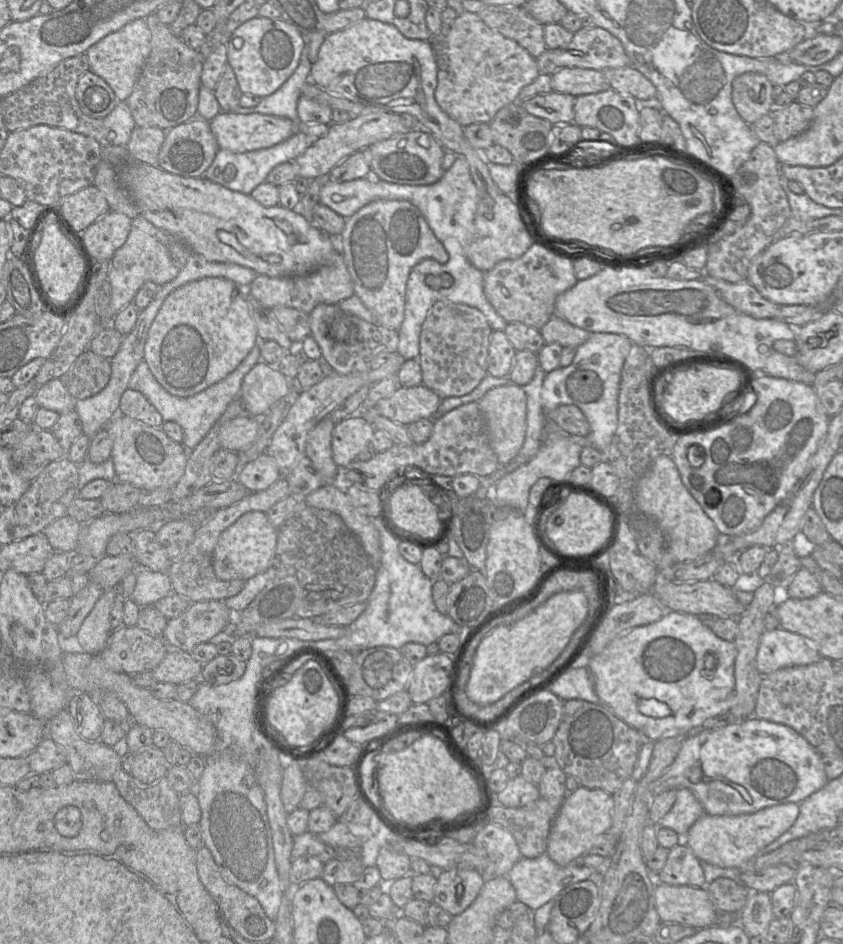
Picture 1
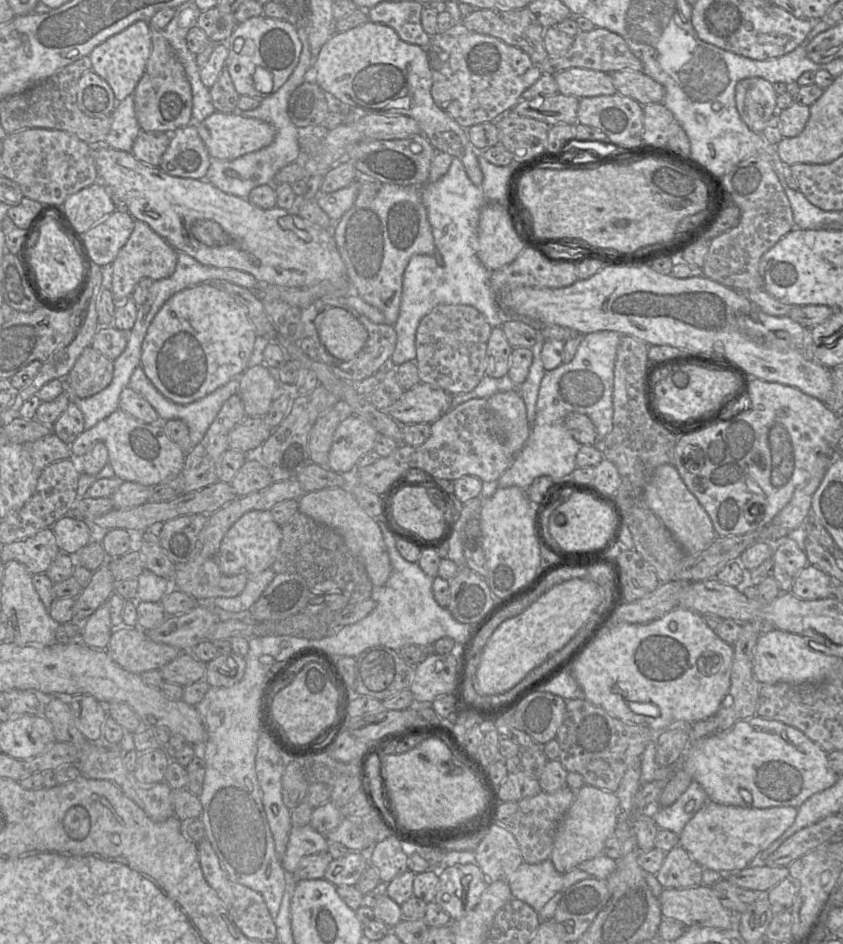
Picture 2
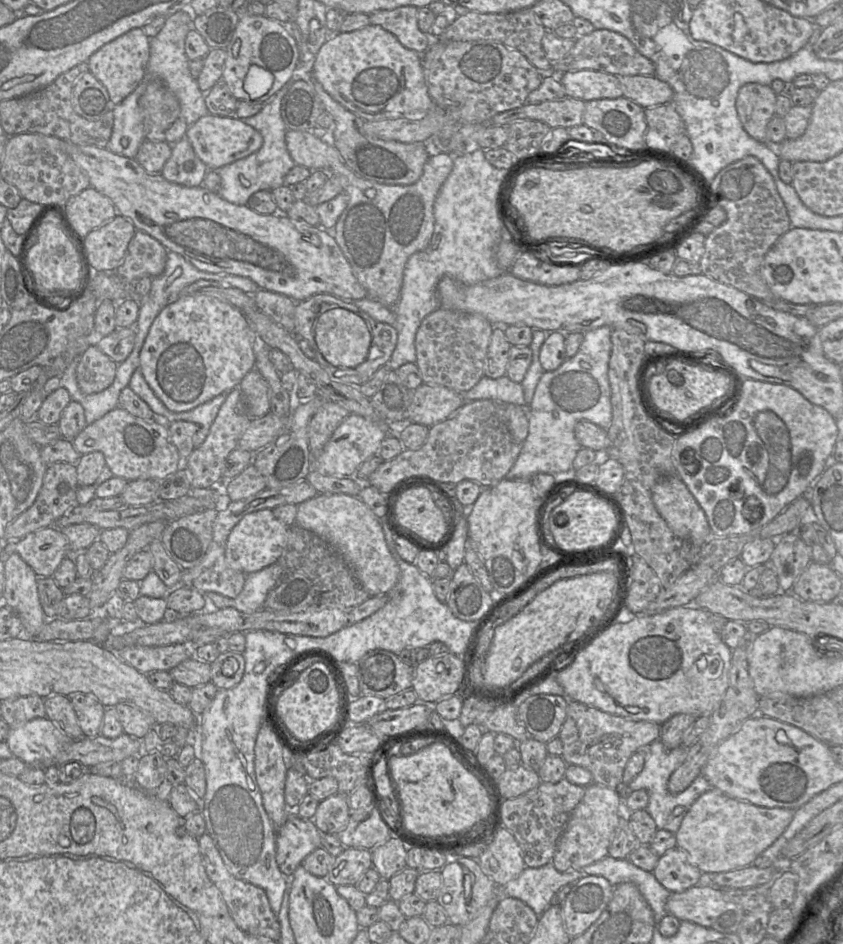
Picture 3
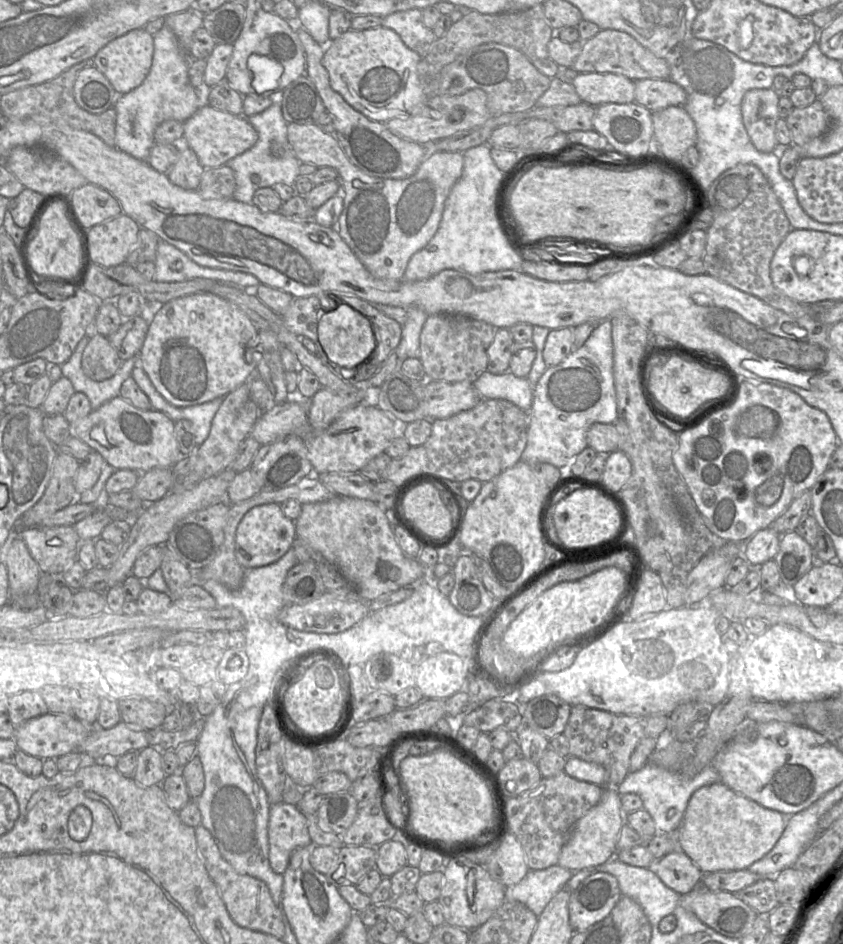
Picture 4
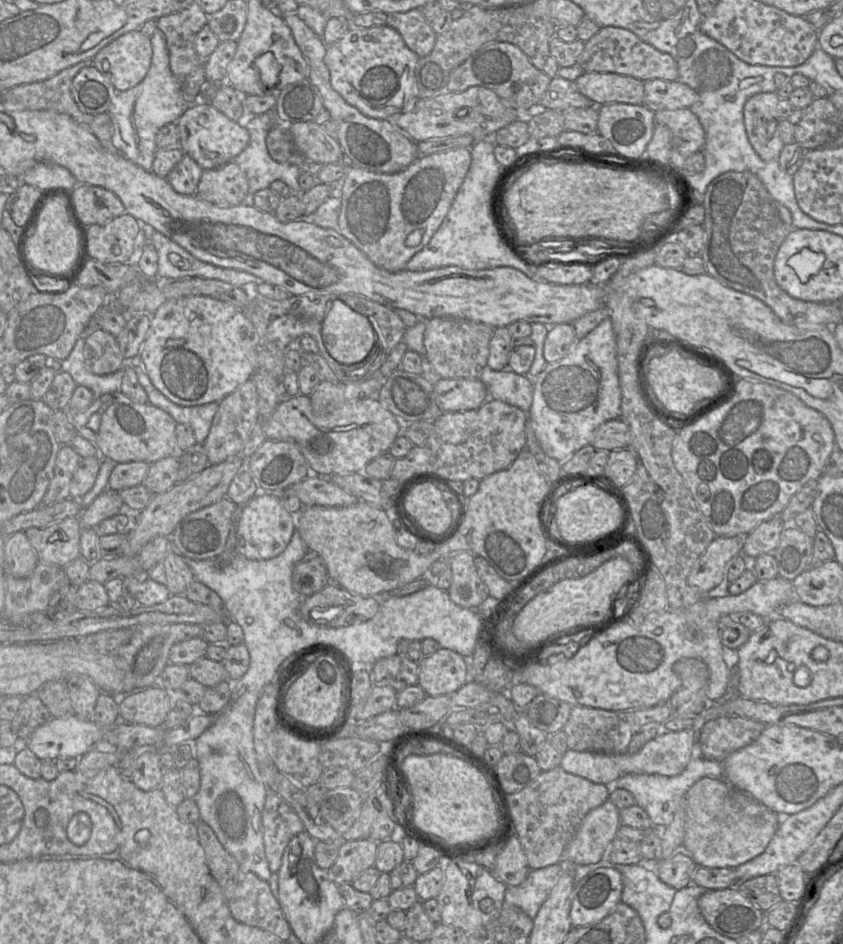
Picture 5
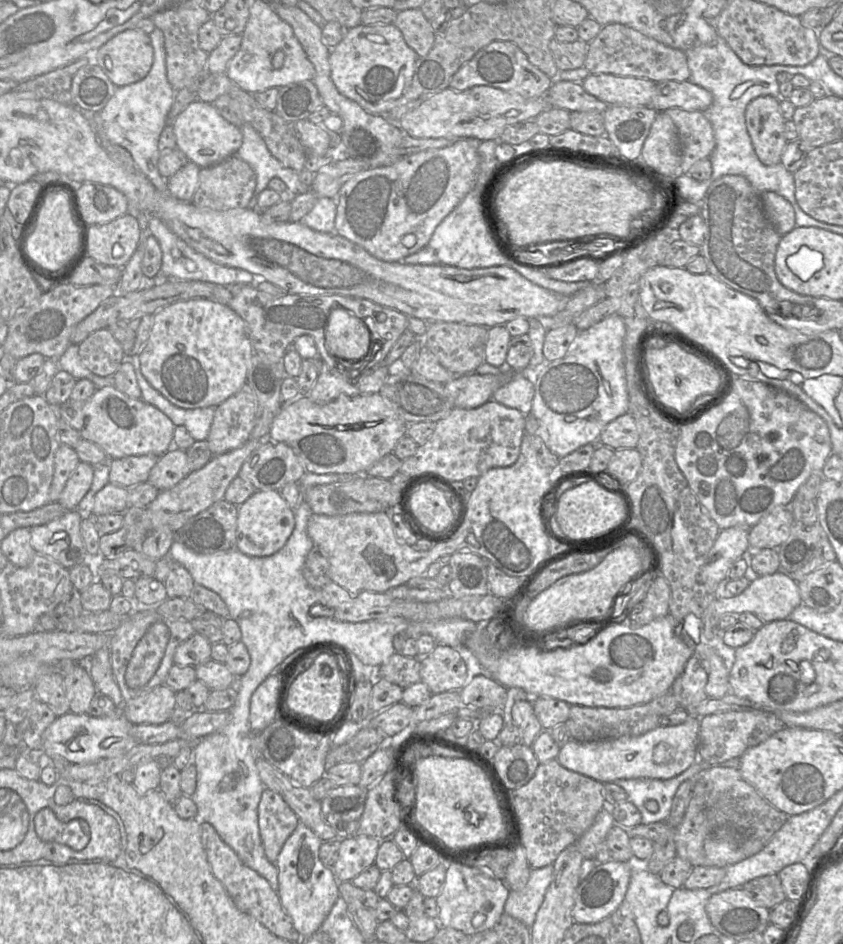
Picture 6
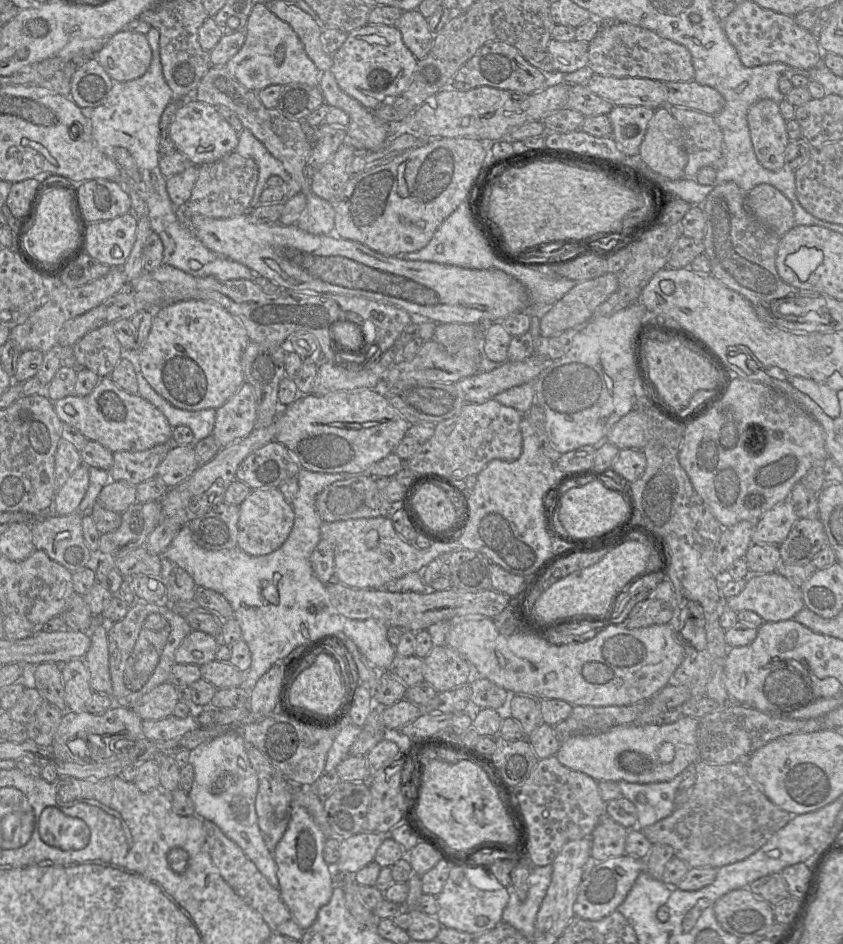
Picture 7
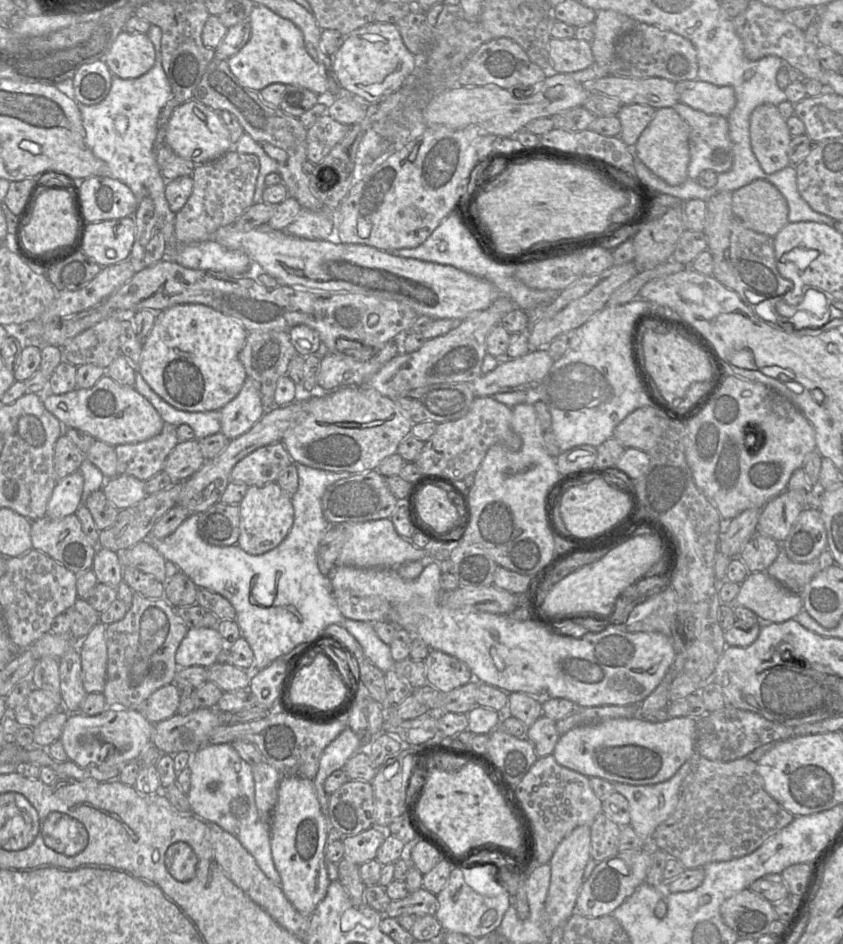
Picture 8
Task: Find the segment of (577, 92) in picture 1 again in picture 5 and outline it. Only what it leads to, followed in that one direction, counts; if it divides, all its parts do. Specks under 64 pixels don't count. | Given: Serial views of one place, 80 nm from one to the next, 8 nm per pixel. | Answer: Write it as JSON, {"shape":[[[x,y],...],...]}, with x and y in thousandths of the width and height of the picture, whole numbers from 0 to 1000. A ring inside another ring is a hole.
{"shape":[[[693,76],[682,89],[705,111],[762,110],[764,105],[764,87],[745,79]]]}

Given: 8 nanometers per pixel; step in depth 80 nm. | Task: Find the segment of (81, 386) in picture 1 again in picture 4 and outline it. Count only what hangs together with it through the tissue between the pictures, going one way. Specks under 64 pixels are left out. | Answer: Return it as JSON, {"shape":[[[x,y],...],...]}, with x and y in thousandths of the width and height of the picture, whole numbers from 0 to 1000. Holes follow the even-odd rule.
{"shape":[[[114,353],[100,370],[96,388],[104,400],[119,405],[132,400],[145,383],[128,358]]]}

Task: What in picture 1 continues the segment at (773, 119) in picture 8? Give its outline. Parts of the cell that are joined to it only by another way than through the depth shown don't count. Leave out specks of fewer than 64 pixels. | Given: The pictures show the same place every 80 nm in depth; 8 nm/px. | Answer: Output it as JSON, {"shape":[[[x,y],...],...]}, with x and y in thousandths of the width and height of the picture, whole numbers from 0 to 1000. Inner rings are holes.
{"shape":[[[886,76],[868,87],[868,108],[878,124],[892,131],[918,114],[917,91],[905,78]]]}

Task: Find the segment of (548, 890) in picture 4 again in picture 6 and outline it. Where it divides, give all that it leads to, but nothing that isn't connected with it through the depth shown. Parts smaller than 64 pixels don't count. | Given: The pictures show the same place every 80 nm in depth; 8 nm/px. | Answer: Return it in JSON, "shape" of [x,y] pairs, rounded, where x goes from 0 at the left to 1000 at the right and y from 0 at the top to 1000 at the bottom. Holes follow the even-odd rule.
{"shape":[[[656,915],[642,919],[630,919],[624,939],[617,944],[605,943],[598,967],[630,983],[656,931],[656,924]]]}

